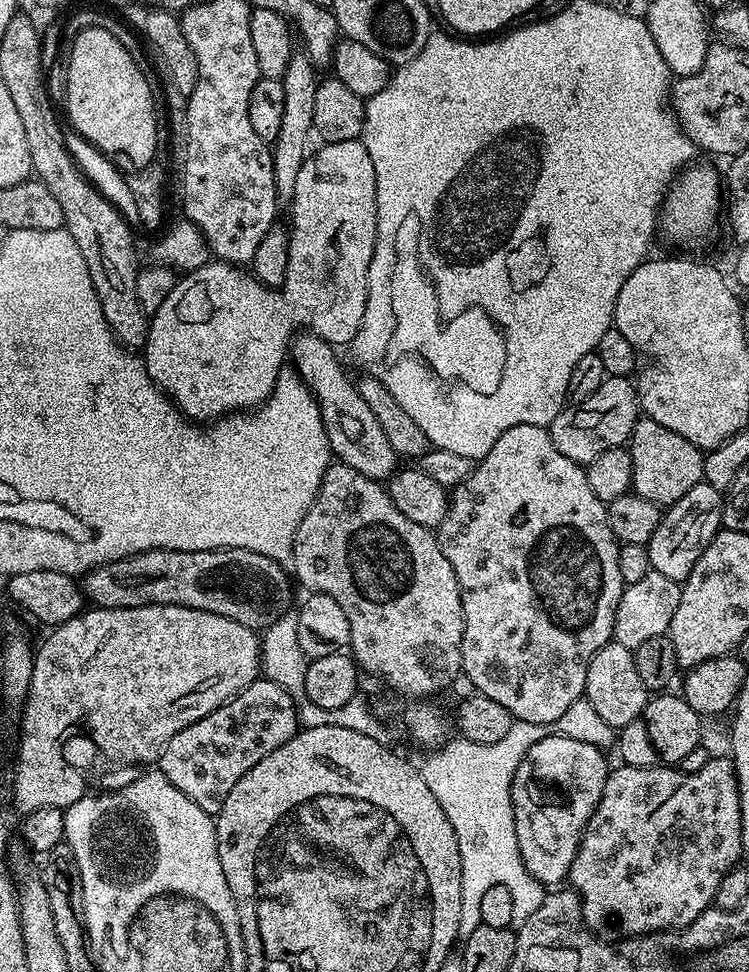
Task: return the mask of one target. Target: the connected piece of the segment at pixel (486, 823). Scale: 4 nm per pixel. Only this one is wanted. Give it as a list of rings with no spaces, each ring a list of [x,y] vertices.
[[[518,720],[512,723],[510,731],[498,742],[479,744],[463,738],[449,738],[435,750],[429,751],[432,753],[418,764],[420,776],[426,782],[426,786],[430,786],[430,794],[438,798],[438,806],[442,806],[452,827],[453,837],[458,842],[461,889],[483,890],[490,886],[506,886],[506,890],[510,890],[510,899],[514,902],[516,922],[523,922],[526,918],[530,918],[530,914],[534,914],[534,910],[542,906],[546,888],[530,874],[530,870],[526,870],[522,862],[522,854],[518,850],[518,834],[514,830],[512,809],[512,783],[522,758],[526,758],[526,750],[530,750],[534,742],[542,742],[542,738],[553,735],[553,732],[554,728],[551,724]]]

